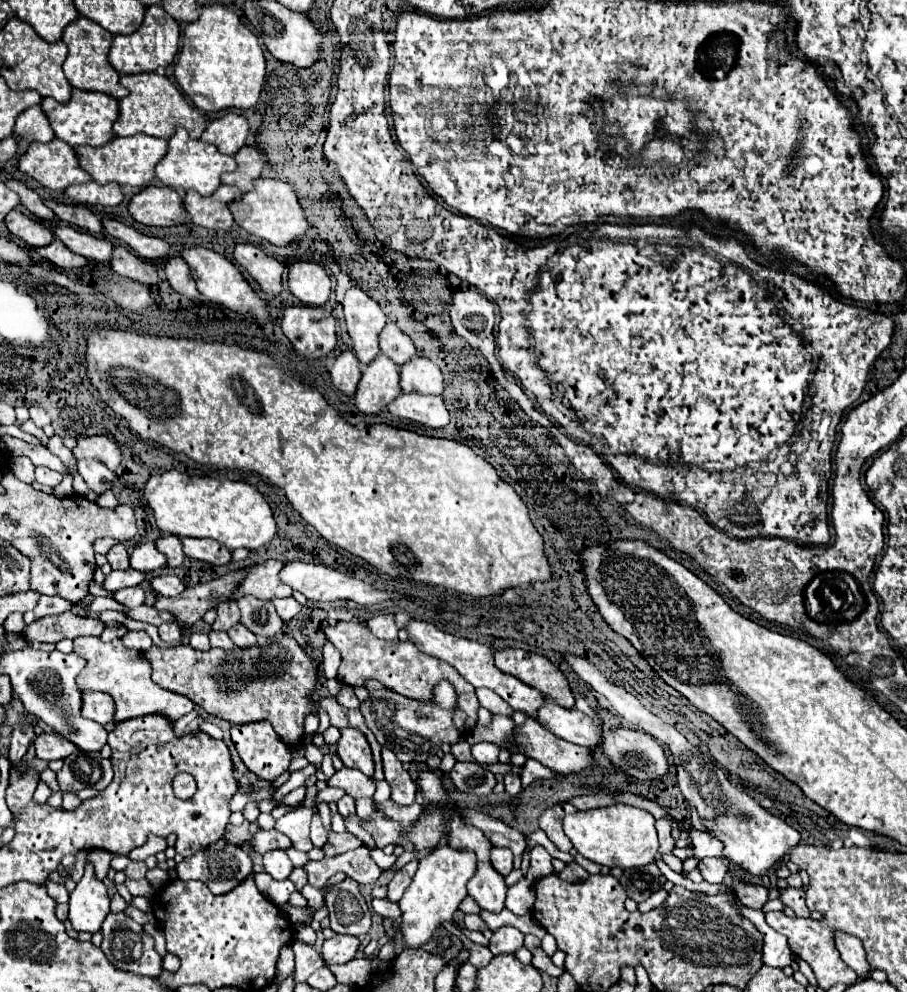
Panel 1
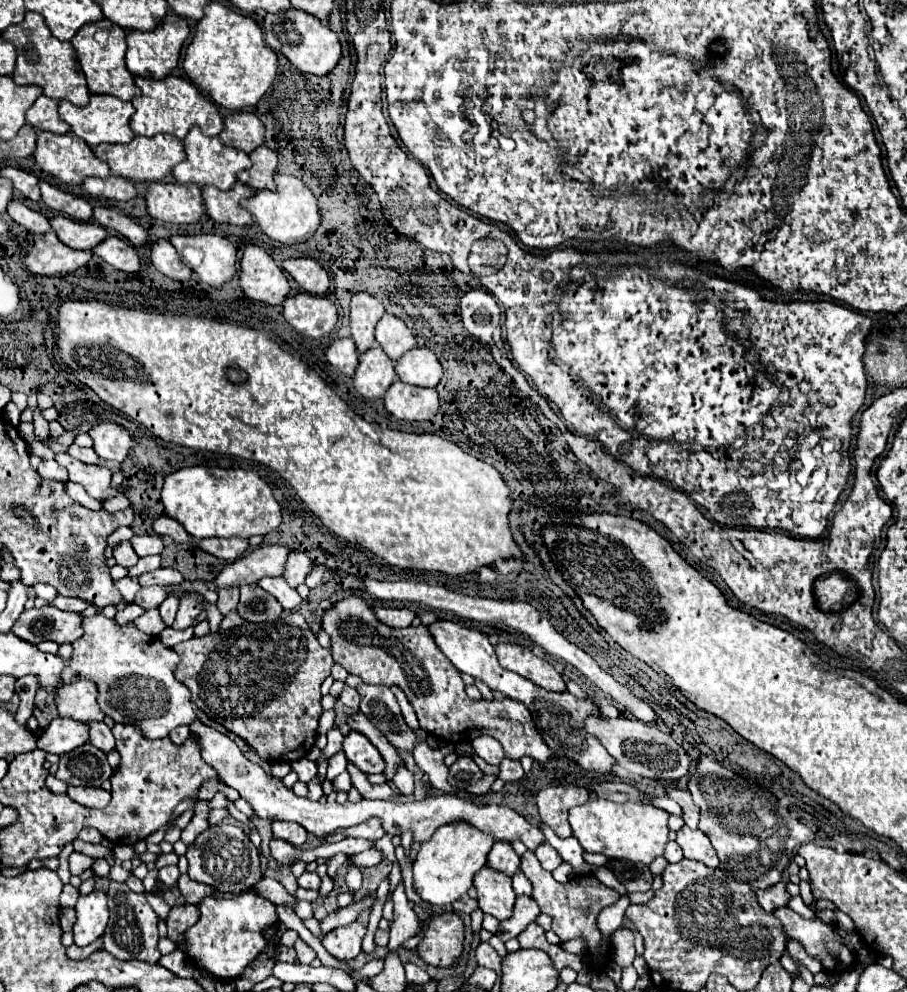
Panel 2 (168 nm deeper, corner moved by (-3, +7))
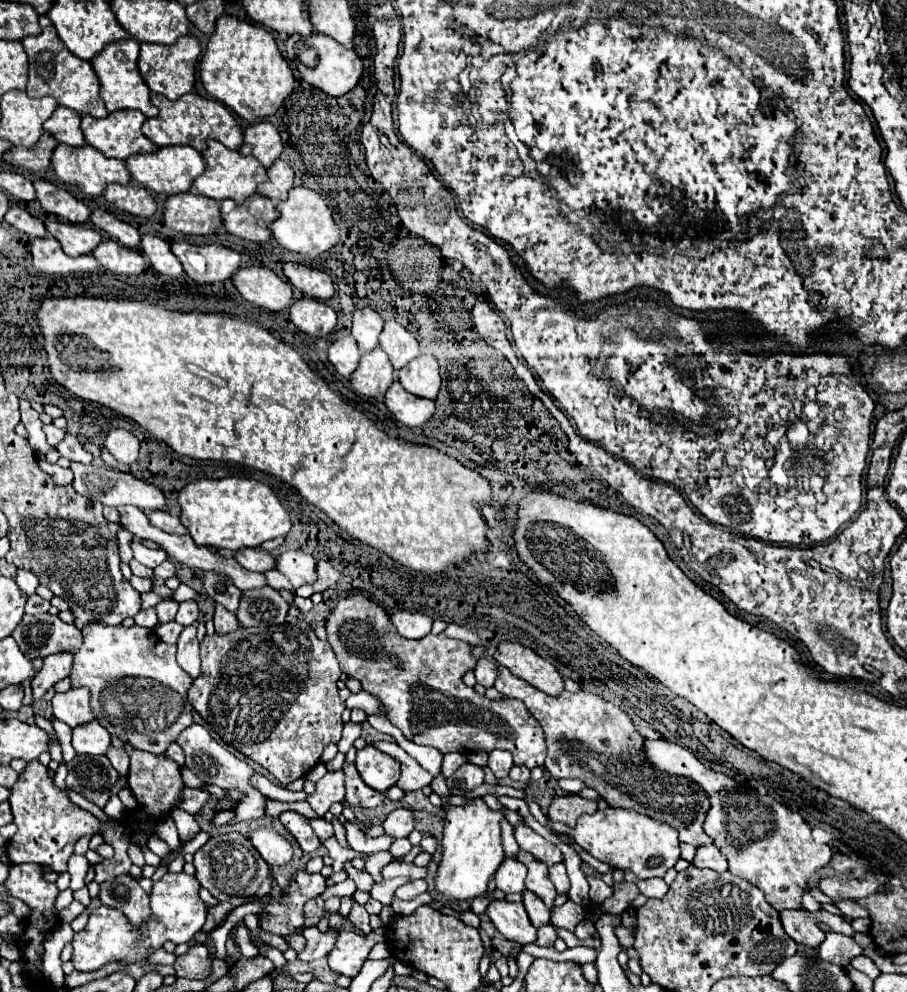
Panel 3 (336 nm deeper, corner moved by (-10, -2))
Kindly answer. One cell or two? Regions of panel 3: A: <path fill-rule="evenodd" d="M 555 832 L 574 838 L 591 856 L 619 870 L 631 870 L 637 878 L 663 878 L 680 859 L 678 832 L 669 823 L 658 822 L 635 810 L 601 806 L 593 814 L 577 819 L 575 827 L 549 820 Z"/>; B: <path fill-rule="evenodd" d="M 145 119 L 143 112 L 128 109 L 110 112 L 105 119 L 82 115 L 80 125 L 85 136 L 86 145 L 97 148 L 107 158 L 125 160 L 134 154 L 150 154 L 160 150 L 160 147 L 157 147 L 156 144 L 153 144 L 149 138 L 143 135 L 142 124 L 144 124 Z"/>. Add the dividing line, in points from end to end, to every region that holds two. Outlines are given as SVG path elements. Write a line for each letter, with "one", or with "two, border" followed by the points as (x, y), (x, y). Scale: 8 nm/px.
A: one
B: one

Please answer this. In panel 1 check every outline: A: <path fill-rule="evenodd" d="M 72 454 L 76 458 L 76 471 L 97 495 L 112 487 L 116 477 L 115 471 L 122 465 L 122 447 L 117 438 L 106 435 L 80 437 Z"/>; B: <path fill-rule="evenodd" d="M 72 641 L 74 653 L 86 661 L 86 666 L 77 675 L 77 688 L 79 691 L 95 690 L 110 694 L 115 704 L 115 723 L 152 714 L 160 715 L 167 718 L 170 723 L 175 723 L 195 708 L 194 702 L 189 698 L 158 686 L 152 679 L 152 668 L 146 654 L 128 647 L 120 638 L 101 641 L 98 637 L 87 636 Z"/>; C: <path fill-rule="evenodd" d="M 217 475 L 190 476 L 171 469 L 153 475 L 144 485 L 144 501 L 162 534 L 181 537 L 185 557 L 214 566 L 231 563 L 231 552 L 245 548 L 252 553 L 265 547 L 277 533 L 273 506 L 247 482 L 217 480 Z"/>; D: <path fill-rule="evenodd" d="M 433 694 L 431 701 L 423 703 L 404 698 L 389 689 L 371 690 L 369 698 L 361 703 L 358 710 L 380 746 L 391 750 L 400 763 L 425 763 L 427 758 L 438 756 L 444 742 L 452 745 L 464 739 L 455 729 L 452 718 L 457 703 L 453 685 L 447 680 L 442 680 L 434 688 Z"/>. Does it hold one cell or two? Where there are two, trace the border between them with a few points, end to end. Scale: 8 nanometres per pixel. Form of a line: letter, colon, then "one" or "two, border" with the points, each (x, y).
A: two, border (76, 461), (81, 458), (94, 458), (114, 472)
B: one
C: two, border (181, 538), (183, 536), (211, 538), (219, 541), (231, 550)
D: one

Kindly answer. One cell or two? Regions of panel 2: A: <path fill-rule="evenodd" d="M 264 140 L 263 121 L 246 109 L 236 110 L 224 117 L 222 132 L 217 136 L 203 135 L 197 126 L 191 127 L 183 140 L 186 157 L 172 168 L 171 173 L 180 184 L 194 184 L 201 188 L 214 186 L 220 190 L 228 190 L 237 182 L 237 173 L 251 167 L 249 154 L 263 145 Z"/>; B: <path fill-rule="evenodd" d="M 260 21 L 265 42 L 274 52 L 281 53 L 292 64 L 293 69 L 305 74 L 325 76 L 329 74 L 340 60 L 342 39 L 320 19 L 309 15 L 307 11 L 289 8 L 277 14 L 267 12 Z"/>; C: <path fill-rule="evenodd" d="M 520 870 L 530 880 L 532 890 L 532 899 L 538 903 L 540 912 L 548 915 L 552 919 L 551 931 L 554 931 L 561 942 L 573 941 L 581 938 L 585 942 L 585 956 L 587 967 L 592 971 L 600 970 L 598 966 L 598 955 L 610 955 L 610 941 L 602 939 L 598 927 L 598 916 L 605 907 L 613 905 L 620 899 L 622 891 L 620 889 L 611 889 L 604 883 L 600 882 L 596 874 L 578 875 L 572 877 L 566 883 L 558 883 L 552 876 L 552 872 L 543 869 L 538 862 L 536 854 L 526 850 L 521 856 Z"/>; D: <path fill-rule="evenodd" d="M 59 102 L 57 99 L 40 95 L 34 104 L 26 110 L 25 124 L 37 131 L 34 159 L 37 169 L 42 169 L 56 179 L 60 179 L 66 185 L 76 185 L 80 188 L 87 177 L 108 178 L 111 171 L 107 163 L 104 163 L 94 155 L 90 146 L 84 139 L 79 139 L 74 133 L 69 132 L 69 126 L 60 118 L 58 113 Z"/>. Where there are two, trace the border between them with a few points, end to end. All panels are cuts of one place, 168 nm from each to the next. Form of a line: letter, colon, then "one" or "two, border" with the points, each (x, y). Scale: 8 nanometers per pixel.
A: two, border (217, 135), (227, 146), (239, 148), (248, 154)
B: one
C: one
D: two, border (37, 132), (42, 130), (58, 134), (69, 132)

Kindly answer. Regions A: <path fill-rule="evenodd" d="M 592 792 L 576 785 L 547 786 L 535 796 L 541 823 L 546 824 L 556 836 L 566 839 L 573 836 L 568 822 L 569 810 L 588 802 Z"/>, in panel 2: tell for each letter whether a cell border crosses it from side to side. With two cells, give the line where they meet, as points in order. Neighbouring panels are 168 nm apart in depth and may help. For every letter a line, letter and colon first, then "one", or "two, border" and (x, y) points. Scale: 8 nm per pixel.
A: one

